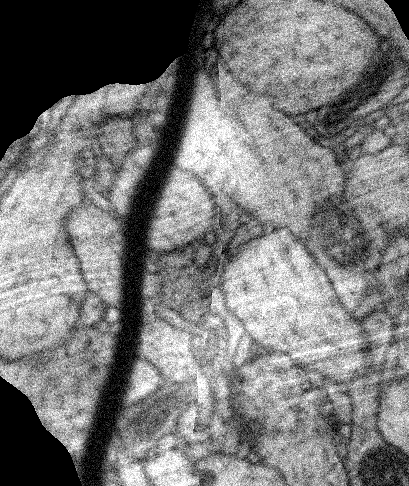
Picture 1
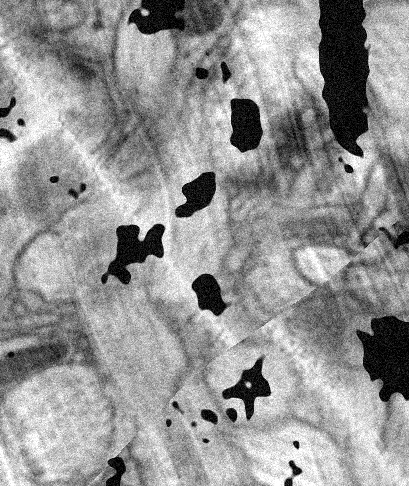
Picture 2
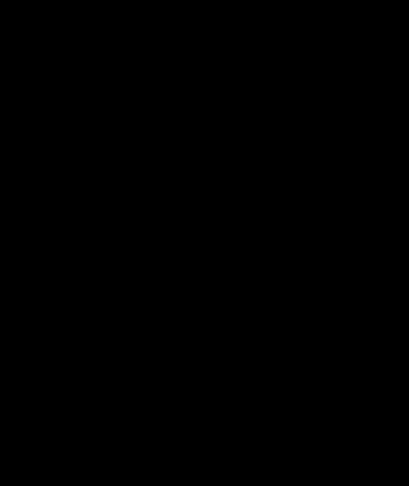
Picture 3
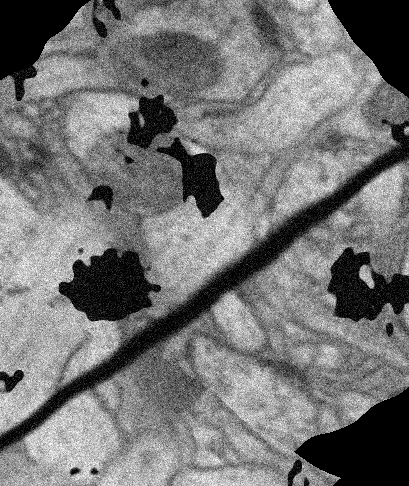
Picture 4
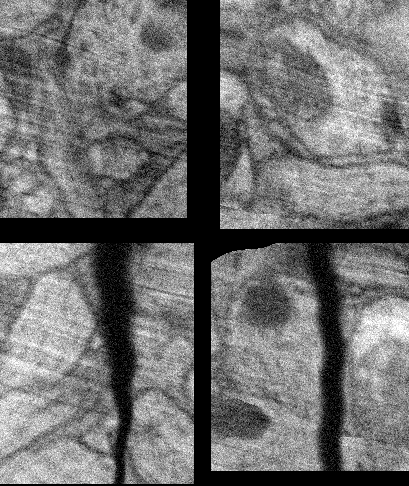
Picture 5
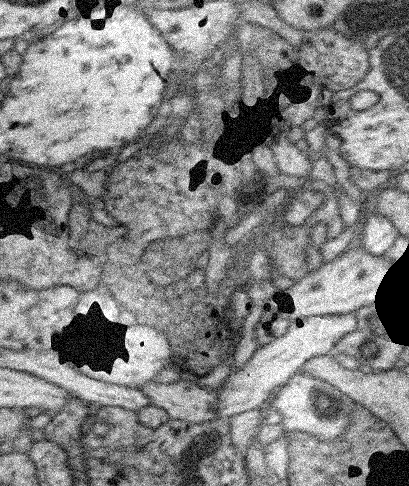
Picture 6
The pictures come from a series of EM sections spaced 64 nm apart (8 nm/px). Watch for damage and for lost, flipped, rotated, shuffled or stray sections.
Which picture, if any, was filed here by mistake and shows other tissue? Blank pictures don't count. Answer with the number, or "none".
6

